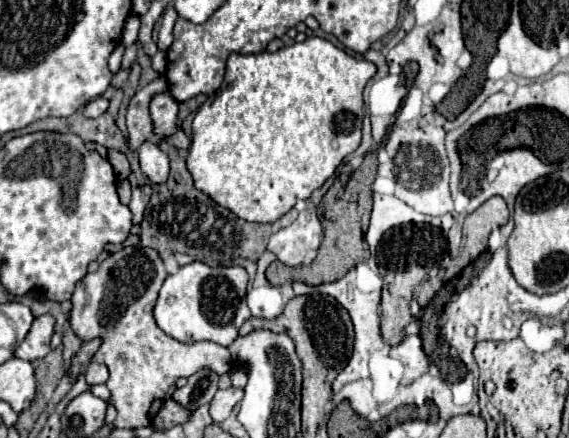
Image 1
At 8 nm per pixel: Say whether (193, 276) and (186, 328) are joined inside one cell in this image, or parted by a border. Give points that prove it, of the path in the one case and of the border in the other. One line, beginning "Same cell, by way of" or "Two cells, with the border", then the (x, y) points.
Same cell, by way of (194, 302)

